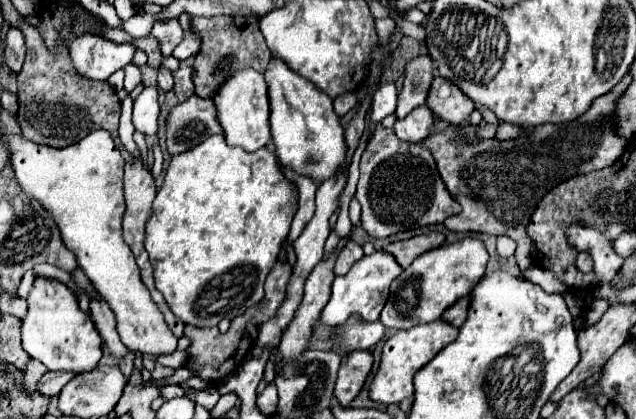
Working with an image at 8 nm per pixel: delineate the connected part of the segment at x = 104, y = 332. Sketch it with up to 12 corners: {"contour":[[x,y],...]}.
{"contour":[[90,298],[92,316],[108,350],[128,352],[118,336],[116,318],[104,300]]}

